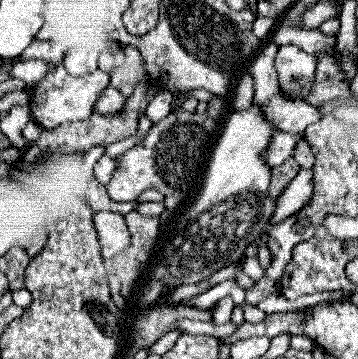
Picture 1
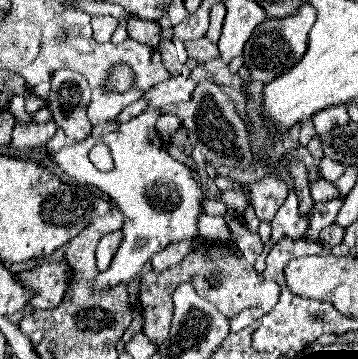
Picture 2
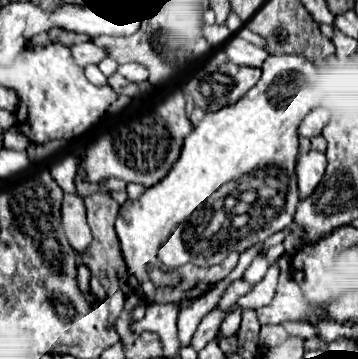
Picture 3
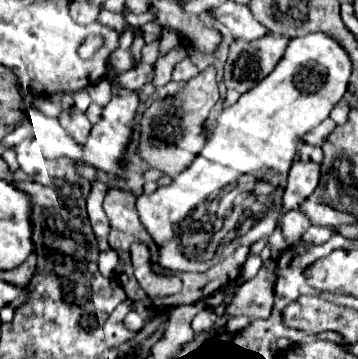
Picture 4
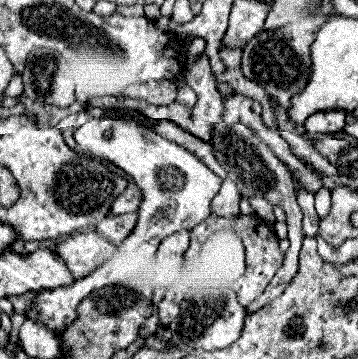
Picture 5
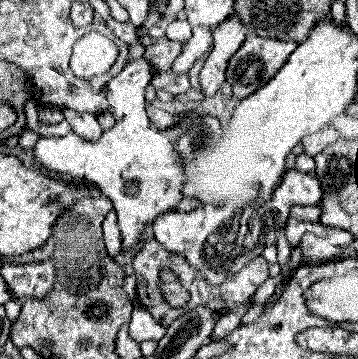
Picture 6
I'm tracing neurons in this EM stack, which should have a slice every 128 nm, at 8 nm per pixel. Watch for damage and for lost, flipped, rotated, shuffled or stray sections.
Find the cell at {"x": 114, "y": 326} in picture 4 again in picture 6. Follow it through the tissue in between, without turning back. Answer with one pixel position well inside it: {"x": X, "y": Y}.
{"x": 127, "y": 348}

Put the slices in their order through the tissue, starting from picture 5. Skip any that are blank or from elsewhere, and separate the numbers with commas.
5, 2, 6, 4, 3, 1

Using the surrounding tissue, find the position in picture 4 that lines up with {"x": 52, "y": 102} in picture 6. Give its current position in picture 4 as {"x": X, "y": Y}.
{"x": 38, "y": 82}

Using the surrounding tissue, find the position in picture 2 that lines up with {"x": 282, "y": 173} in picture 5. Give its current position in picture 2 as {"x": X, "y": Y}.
{"x": 265, "y": 154}

